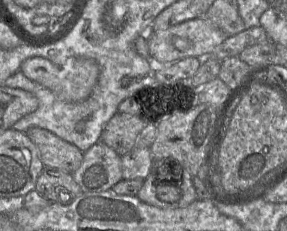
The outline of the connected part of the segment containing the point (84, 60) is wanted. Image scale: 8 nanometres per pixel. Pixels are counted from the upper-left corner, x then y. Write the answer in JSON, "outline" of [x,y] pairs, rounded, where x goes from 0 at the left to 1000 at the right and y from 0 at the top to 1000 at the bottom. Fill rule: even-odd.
{"outline":[[[105,247],[70,290],[70,307],[105,346],[174,385],[209,433],[226,442],[282,442],[321,403],[345,333],[341,273],[307,247],[240,247],[216,281],[195,281],[150,247]]]}

